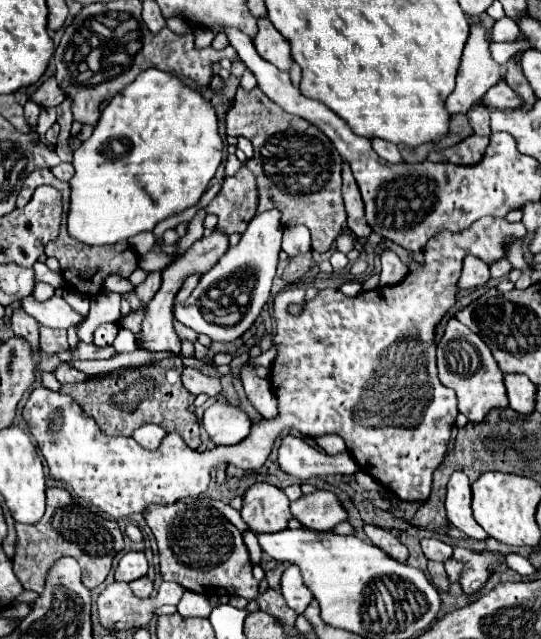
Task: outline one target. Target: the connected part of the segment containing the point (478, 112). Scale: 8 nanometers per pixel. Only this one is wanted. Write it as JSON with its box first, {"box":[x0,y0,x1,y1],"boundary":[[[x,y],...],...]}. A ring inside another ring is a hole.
{"box":[467,105,491,135],"boundary":[[[481,105],[471,107],[467,113],[467,119],[469,119],[469,125],[473,127],[475,135],[491,135],[491,131],[489,131],[489,109],[487,107],[481,107]]]}

